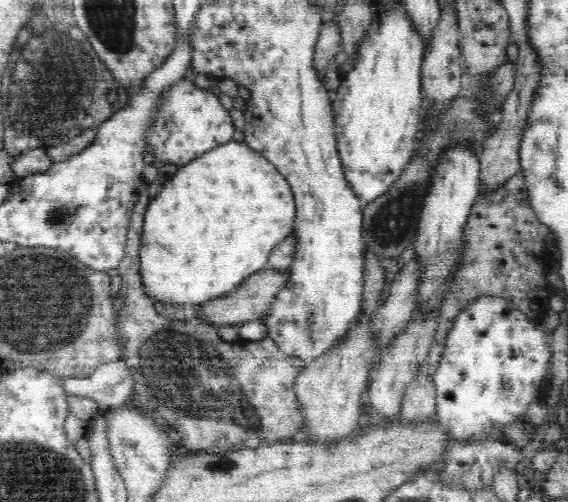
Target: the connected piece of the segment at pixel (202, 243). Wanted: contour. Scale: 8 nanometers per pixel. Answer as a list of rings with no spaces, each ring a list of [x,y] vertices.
[[[228,140],[219,147],[213,147],[211,151],[205,151],[189,164],[178,167],[177,173],[163,183],[161,191],[153,198],[144,215],[142,244],[140,247],[141,276],[145,284],[146,294],[153,301],[163,301],[169,305],[179,307],[179,309],[191,308],[200,300],[209,300],[217,296],[223,296],[225,292],[231,292],[239,287],[243,280],[254,272],[261,271],[267,265],[271,250],[293,231],[296,218],[296,201],[294,192],[290,188],[290,183],[281,172],[271,164],[265,156],[259,155],[254,148],[249,147],[244,142]]]

